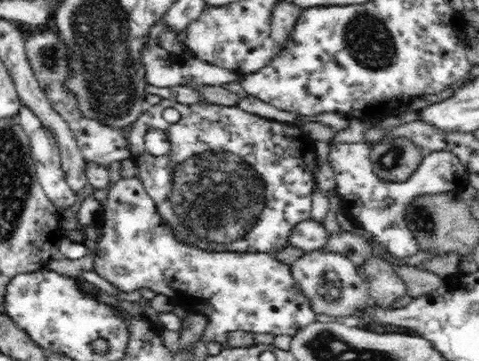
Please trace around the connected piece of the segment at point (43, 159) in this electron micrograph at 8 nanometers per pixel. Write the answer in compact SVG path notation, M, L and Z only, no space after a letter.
M21 102L17 121L30 139L38 182L58 209L68 209L76 202L76 195L66 182L56 139L42 121Z

